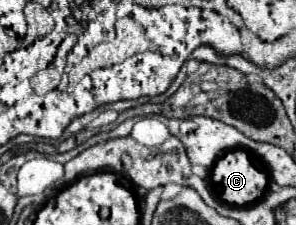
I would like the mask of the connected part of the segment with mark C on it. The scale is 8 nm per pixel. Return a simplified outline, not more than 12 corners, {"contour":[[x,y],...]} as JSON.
{"contour":[[235,149],[215,163],[221,201],[243,207],[265,195],[269,175]]}

